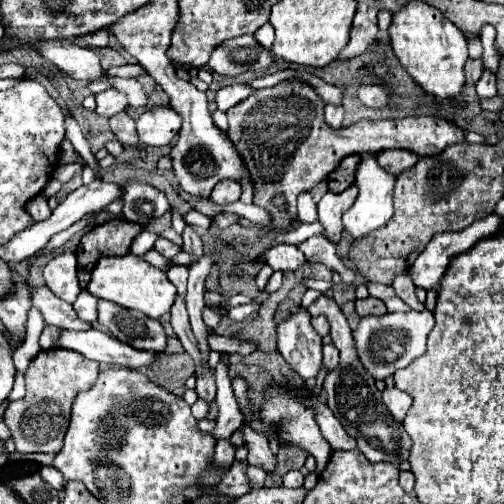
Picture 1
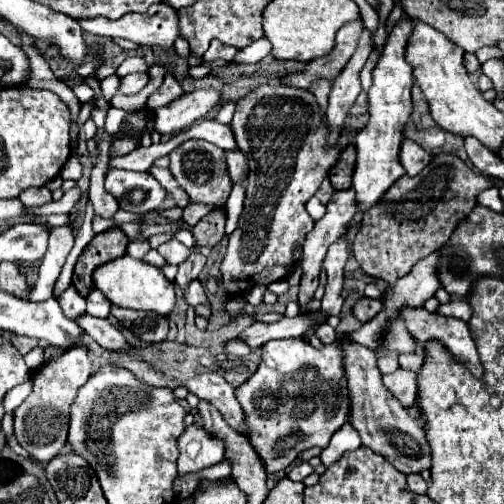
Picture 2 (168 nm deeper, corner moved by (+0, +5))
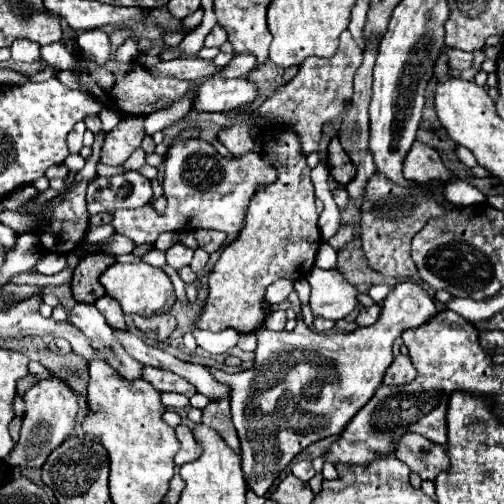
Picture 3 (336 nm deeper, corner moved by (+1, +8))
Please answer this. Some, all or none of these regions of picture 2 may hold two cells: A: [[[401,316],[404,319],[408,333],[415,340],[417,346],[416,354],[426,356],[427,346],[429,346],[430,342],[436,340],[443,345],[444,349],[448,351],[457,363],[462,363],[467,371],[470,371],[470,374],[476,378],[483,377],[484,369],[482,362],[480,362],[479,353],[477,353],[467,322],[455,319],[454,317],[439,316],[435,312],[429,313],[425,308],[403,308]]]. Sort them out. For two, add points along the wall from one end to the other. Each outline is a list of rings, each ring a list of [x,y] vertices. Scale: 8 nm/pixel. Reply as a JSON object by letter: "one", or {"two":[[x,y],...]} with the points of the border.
{"A":"one"}

